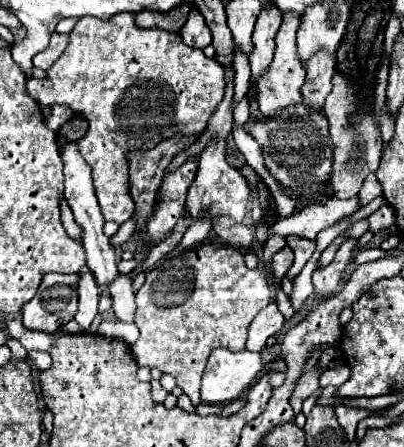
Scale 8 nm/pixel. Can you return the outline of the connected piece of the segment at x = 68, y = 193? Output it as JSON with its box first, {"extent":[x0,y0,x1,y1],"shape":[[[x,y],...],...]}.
{"extent":[61,143,119,285],"shape":[[[69,143],[69,145],[63,147],[61,159],[65,163],[65,171],[63,171],[65,173],[65,191],[63,191],[63,195],[69,201],[71,209],[73,209],[73,217],[75,217],[77,225],[83,231],[81,233],[81,243],[83,243],[85,253],[87,253],[87,267],[93,271],[93,275],[95,275],[99,285],[107,285],[119,275],[119,271],[117,271],[117,255],[115,255],[115,247],[109,243],[109,237],[105,237],[105,233],[103,233],[105,219],[103,219],[101,207],[97,203],[97,197],[95,197],[89,165],[81,159],[75,143]]]}

